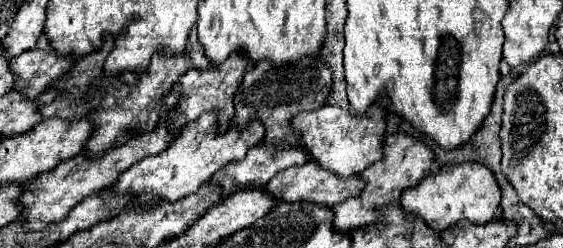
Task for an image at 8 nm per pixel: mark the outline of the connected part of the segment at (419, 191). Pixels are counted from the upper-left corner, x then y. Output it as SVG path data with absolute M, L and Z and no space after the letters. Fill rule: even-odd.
M459 164L453 166L449 172L429 174L421 180L421 184L407 188L401 194L401 208L405 216L417 216L423 218L423 222L435 230L443 232L451 224L457 224L459 220L469 220L473 224L485 224L491 222L497 214L501 200L501 190L495 182L493 172L483 164Z

